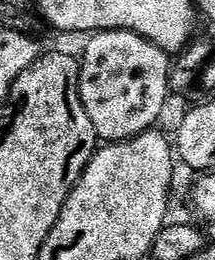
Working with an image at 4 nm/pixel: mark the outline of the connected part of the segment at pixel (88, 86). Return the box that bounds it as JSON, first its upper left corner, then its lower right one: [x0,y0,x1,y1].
[79,30,171,143]

